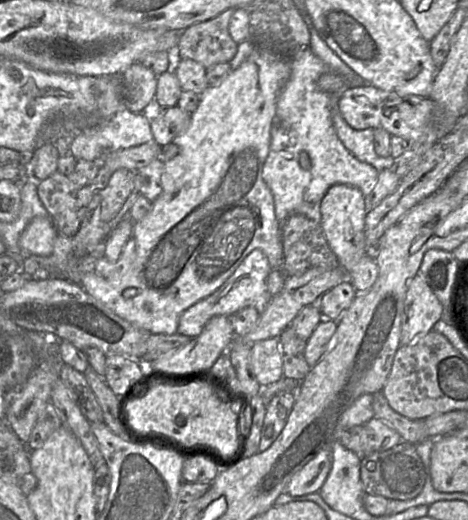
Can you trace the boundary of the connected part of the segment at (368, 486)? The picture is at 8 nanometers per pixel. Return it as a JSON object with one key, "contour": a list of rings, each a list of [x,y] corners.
{"contour":[[[402,440],[388,450],[374,452],[363,457],[360,478],[367,494],[383,496],[388,499],[408,500],[421,493],[426,473],[415,444]]]}

